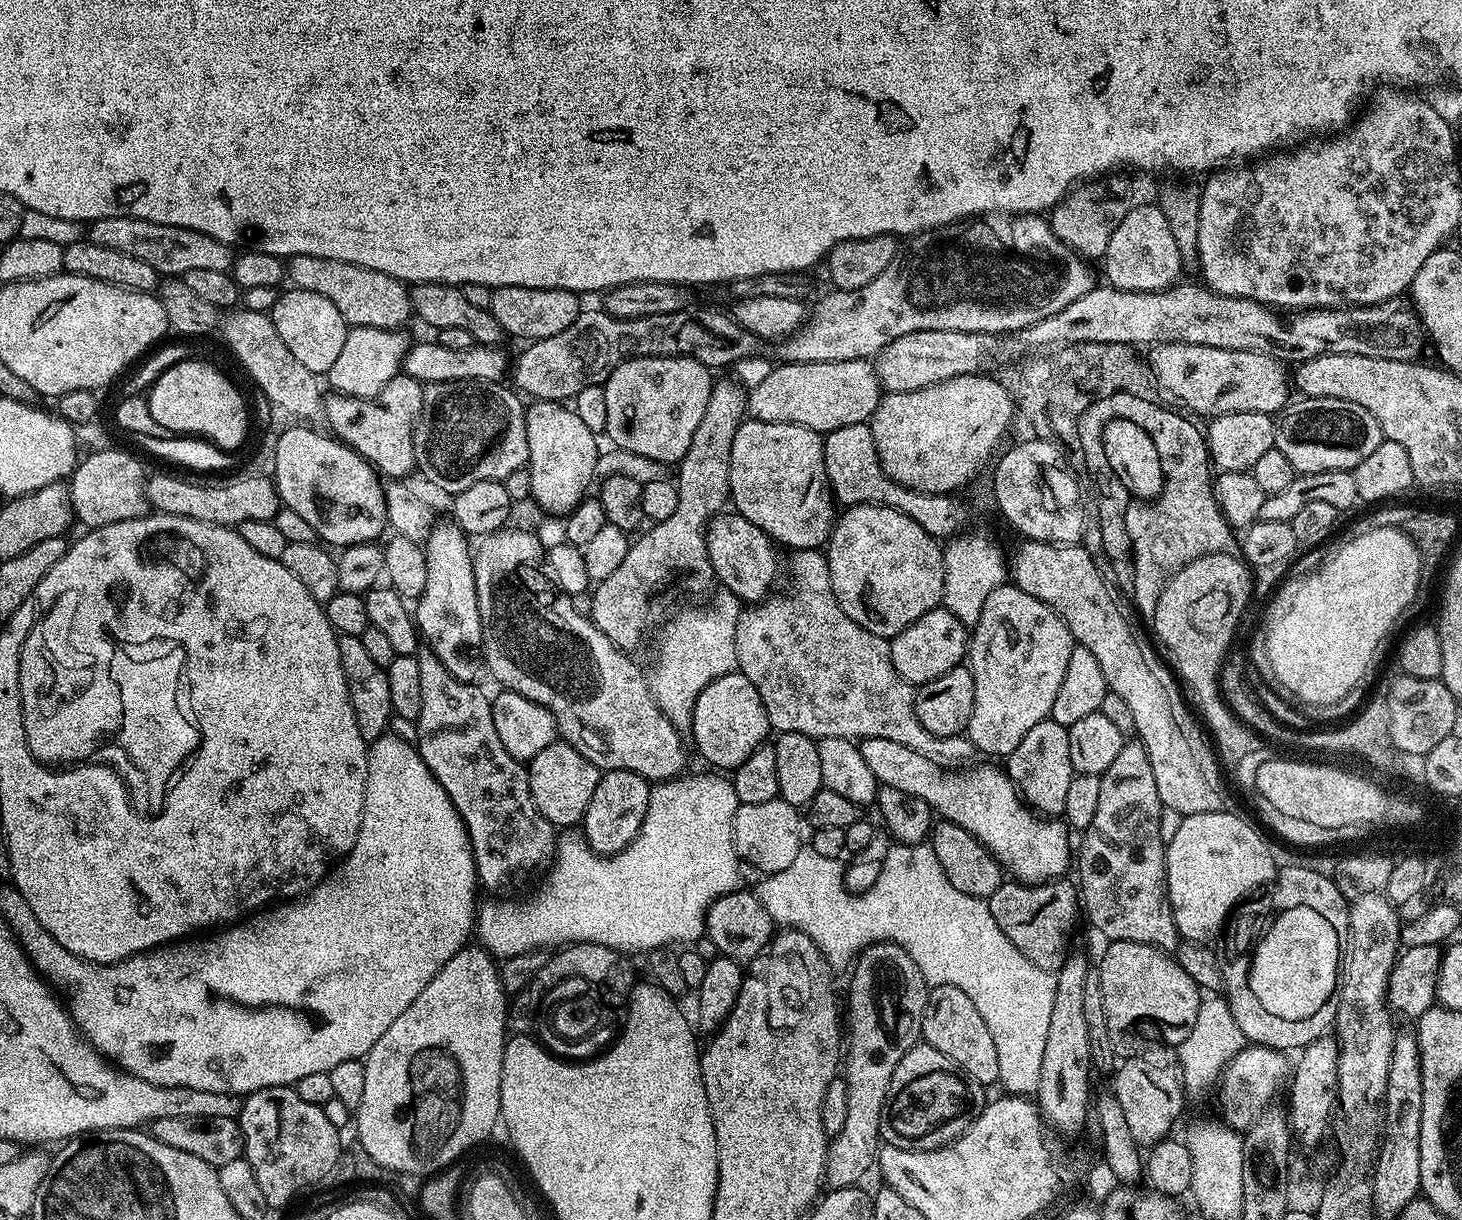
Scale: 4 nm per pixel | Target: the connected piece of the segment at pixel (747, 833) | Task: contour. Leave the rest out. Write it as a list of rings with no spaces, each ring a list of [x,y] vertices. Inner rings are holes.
[[[779,797],[770,802],[739,803],[732,820],[732,841],[736,855],[743,863],[748,862],[763,875],[786,870],[804,846],[802,826],[804,822],[799,809]]]

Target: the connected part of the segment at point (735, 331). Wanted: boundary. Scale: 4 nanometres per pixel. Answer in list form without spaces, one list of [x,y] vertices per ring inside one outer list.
[[[712,308],[688,311],[638,318],[611,316],[603,310],[581,311],[580,317],[566,326],[562,334],[533,340],[525,347],[528,349],[516,360],[515,387],[536,402],[568,402],[578,390],[603,384],[619,364],[637,356],[685,356],[702,362],[709,370],[717,370],[727,364],[735,365],[753,353],[757,337],[740,327],[729,313],[727,316]]]

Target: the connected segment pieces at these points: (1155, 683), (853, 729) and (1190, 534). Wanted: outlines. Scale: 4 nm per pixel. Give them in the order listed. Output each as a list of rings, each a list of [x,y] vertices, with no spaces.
[[[1030,539],[1020,543],[1024,544],[1018,545],[1016,553],[1012,558],[1010,556],[1011,583],[1026,594],[1038,598],[1038,602],[1050,606],[1050,610],[1059,614],[1062,622],[1066,622],[1073,641],[1079,647],[1090,650],[1090,654],[1094,654],[1095,660],[1098,661],[1098,666],[1102,666],[1102,674],[1106,674],[1108,690],[1118,694],[1118,698],[1123,698],[1126,706],[1134,710],[1136,736],[1150,758],[1150,767],[1154,769],[1154,783],[1158,785],[1158,798],[1161,805],[1170,810],[1178,810],[1183,817],[1225,811],[1229,807],[1228,796],[1224,793],[1224,780],[1220,777],[1222,765],[1215,751],[1210,747],[1197,717],[1182,699],[1181,685],[1167,663],[1155,651],[1151,653],[1140,651],[1140,643],[1137,643],[1129,633],[1125,613],[1116,605],[1109,581],[1104,581],[1103,574],[1096,569],[1097,557],[1086,551],[1084,547],[1074,544],[1061,546]]]
[[[805,548],[797,551],[793,556],[796,556],[792,560],[792,574],[796,578],[796,600],[772,600],[773,598],[770,598],[765,602],[757,603],[755,606],[745,607],[741,611],[738,626],[736,627],[736,663],[738,671],[746,678],[750,678],[750,682],[754,682],[754,690],[758,690],[758,698],[762,698],[762,706],[766,706],[769,729],[775,730],[777,733],[797,732],[813,738],[822,736],[846,736],[866,740],[878,738],[879,740],[898,742],[902,746],[906,746],[914,752],[920,752],[923,756],[928,756],[929,759],[937,762],[962,759],[967,752],[970,752],[970,744],[967,739],[935,736],[922,726],[920,717],[916,715],[917,693],[914,691],[913,685],[906,683],[898,674],[898,670],[894,670],[891,643],[885,637],[870,634],[870,630],[858,626],[858,622],[854,622],[854,618],[847,616],[842,610],[842,606],[838,606],[838,598],[834,598],[834,590],[830,582],[827,555],[823,551],[814,548]]]
[[[1132,391],[1115,392],[1095,400],[1085,411],[1088,416],[1084,413],[1081,416],[1084,418],[1084,432],[1096,432],[1096,428],[1104,428],[1117,419],[1135,422],[1142,426],[1142,430],[1146,430],[1146,434],[1150,434],[1150,438],[1154,438],[1158,458],[1162,458],[1164,488],[1154,506],[1131,506],[1125,514],[1134,566],[1134,588],[1130,599],[1136,603],[1135,611],[1141,617],[1150,618],[1156,609],[1160,591],[1175,572],[1194,562],[1194,558],[1202,558],[1211,552],[1240,556],[1242,544],[1232,525],[1226,522],[1216,501],[1212,489],[1214,472],[1210,467],[1205,433],[1201,429],[1199,432],[1187,415],[1179,411],[1171,412]]]

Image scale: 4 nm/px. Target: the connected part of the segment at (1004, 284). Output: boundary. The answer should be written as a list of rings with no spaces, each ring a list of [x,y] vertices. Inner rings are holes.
[[[1040,214],[972,218],[960,227],[948,226],[917,235],[909,244],[912,245],[905,252],[903,249],[899,263],[886,266],[886,270],[882,270],[882,274],[878,274],[878,278],[863,290],[829,291],[829,296],[813,314],[811,311],[809,320],[800,331],[779,345],[779,359],[797,364],[863,360],[875,357],[886,345],[894,342],[894,338],[918,330],[985,334],[1021,332],[1058,314],[1058,310],[1066,310],[1070,302],[1082,298],[1090,287],[1089,265],[1056,237],[1051,223]]]

